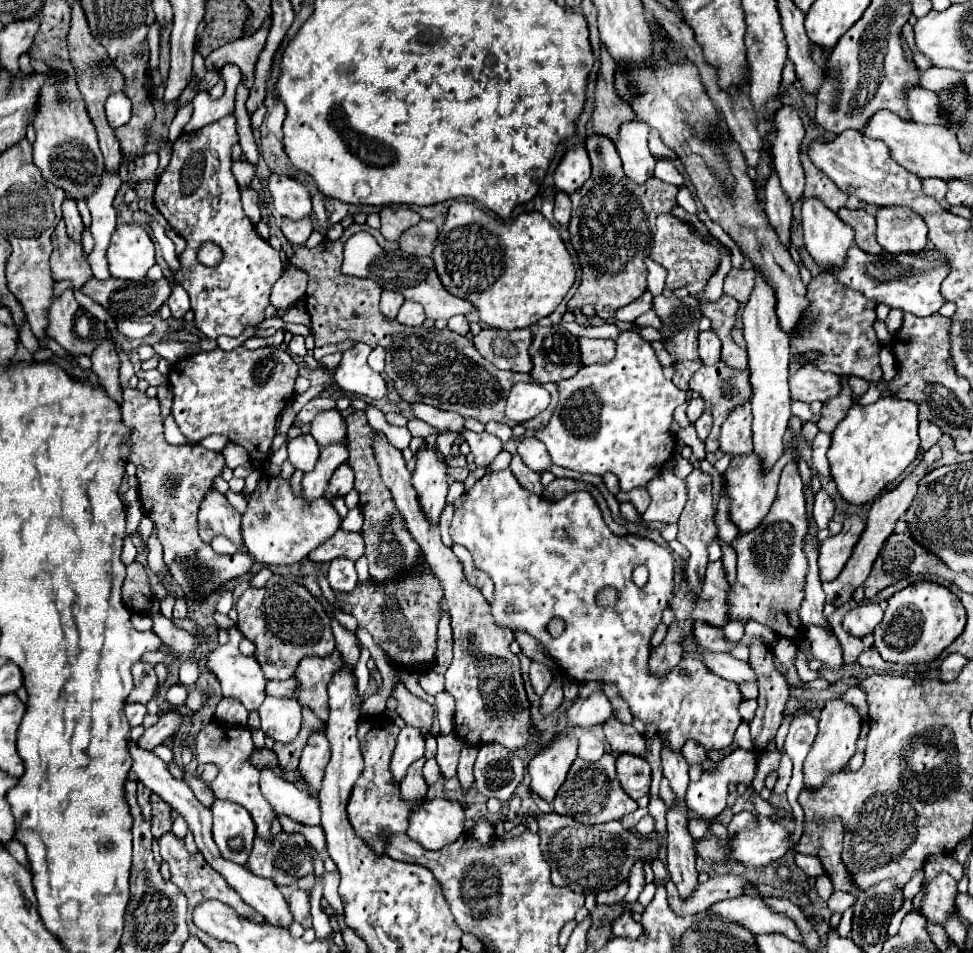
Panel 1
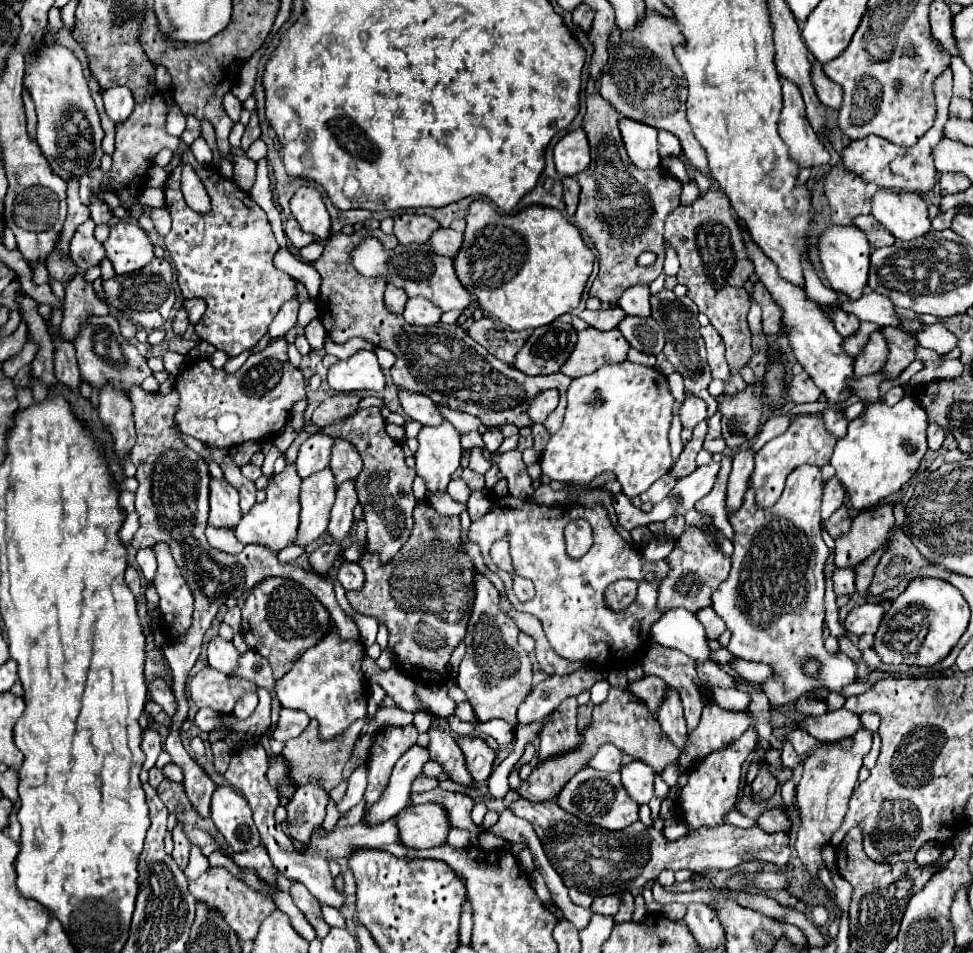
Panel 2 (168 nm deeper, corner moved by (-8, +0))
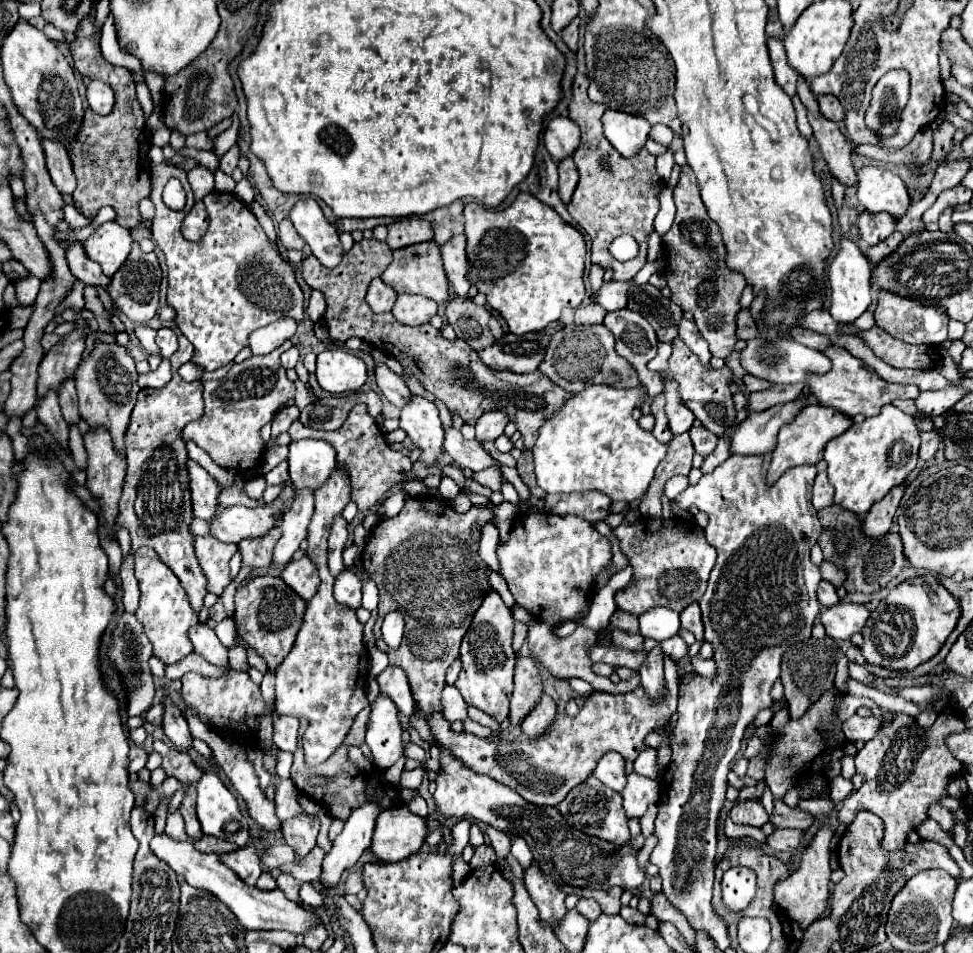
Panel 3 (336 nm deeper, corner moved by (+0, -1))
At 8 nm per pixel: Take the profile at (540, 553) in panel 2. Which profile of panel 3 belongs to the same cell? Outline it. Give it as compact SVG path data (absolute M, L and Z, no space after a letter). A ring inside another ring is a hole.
M523 512L509 532L507 542L499 542L497 546L497 558L499 558L499 574L505 578L515 604L525 608L533 618L557 626L563 622L577 622L581 614L589 608L591 596L597 586L597 578L603 570L611 566L611 542L601 536L591 522L577 518L577 516L557 516L549 512Z

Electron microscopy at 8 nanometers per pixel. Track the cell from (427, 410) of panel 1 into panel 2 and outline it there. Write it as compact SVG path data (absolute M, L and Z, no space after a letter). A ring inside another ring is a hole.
M399 389L399 401L403 411L421 425L439 425L443 421L437 405L421 393L407 393L407 389Z

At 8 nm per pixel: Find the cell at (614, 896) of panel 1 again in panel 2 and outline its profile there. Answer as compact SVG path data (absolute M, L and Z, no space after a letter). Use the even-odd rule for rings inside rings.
M609 895L609 897L595 897L591 911L593 913L601 913L601 915L615 915L619 909L619 897L617 895Z

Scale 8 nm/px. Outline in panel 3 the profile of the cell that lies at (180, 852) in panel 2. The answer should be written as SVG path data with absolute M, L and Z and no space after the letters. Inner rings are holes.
M179 810L167 816L165 834L169 834L169 838L173 838L173 840L177 840L177 842L183 842L183 840L187 838L187 832L185 832L185 826L183 826L183 818L181 818Z

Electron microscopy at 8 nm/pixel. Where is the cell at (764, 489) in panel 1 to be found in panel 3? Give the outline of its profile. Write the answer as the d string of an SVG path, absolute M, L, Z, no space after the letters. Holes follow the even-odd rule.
M809 404L805 406L791 422L787 422L779 434L777 434L777 444L771 452L771 464L767 470L767 484L773 486L779 476L799 464L817 464L819 460L823 460L823 448L831 438L841 436L847 428L851 426L851 418L841 418L841 414L837 414L837 410L829 410L817 404Z

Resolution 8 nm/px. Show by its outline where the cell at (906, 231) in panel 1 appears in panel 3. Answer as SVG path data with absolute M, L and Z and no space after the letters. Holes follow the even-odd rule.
M871 166L857 172L857 196L867 212L889 212L893 218L905 216L911 204L909 192L897 174Z

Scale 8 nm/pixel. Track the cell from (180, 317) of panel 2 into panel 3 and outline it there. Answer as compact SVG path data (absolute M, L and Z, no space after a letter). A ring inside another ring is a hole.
M159 328L157 330L157 346L161 348L161 356L169 358L177 350L177 336L171 328Z

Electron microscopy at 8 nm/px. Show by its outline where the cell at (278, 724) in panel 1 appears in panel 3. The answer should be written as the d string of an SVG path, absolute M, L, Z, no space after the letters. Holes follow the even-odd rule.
M279 716L273 722L273 742L281 750L293 752L297 746L297 730L299 730L299 720L291 716Z

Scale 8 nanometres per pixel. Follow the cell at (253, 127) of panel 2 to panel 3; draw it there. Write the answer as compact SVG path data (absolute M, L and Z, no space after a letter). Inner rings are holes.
M235 144L229 152L225 152L225 154L221 156L219 168L221 168L225 174L231 174L231 172L237 168L237 162L239 162L239 146Z

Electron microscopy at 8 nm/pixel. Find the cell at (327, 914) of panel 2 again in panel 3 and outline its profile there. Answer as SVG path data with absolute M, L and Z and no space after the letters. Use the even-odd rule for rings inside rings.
M305 882L305 884L301 886L301 900L303 900L303 904L305 904L305 906L309 906L309 908L313 908L313 910L315 910L315 908L323 906L325 896L321 896L317 888L313 888L309 882Z

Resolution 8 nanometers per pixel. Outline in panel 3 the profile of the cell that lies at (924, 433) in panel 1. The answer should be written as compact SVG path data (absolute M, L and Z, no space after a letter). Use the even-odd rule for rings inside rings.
M923 432L921 434L921 450L919 450L919 458L921 460L931 460L937 452L939 446L939 436L935 432Z

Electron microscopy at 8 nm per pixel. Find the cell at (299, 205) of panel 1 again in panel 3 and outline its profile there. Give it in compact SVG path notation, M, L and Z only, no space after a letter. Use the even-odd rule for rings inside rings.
M313 198L299 200L289 210L289 220L293 222L297 234L309 244L313 256L323 266L337 266L341 262L341 242L337 230L325 220L321 206Z

